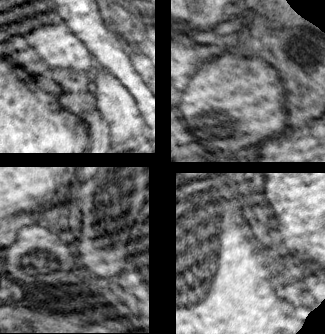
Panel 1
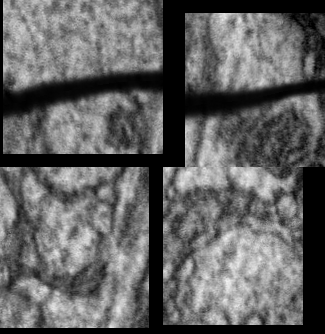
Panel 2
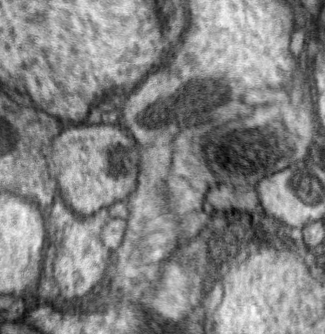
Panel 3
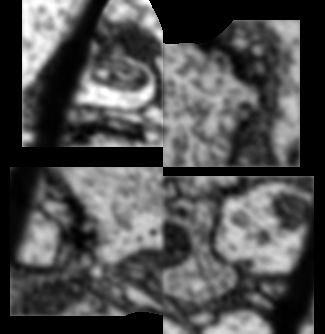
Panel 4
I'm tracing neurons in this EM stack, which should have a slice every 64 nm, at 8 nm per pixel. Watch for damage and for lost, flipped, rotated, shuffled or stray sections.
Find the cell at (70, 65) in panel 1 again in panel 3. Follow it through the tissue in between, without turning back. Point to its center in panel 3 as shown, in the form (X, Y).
(179, 292)

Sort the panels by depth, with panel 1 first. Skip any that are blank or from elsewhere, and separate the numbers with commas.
1, 4, 3, 2

